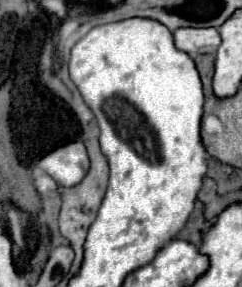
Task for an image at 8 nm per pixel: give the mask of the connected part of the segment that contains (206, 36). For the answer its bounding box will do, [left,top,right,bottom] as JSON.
[173,27,219,57]

